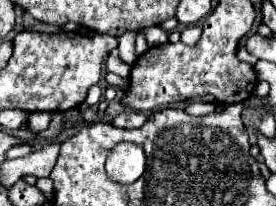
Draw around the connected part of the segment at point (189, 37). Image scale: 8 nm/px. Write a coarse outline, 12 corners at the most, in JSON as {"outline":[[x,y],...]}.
{"outline":[[190,25],[182,31],[186,45],[194,45],[200,39],[201,27]]}

